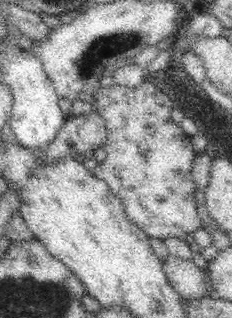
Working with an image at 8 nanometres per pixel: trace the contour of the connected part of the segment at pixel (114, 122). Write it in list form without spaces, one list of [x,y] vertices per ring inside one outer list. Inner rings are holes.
[[[144,79],[134,88],[118,84],[100,87],[94,98],[92,109],[105,120],[108,134],[103,146],[106,158],[92,170],[93,176],[108,184],[110,191],[123,203],[127,218],[148,237],[162,240],[176,237],[188,244],[195,243],[193,233],[202,227],[194,198],[197,188],[191,174],[192,161],[198,152],[192,148],[191,137],[171,120],[173,106],[170,98],[150,79]]]

